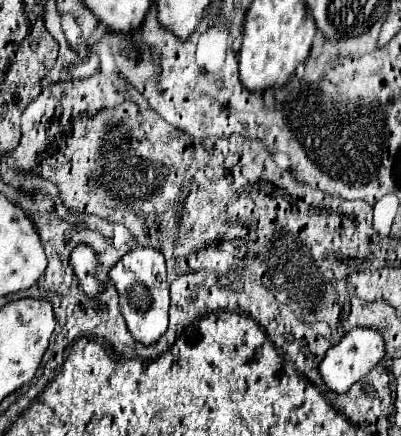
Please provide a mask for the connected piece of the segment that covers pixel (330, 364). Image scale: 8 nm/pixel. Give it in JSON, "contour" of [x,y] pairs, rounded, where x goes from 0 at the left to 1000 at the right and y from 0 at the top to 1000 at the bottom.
{"contour":[[[880,755],[850,773],[840,791],[830,791],[805,828],[796,833],[796,856],[805,878],[835,897],[835,901],[860,901],[885,874],[895,874],[905,860],[915,860],[955,819],[955,773],[940,755]]]}

